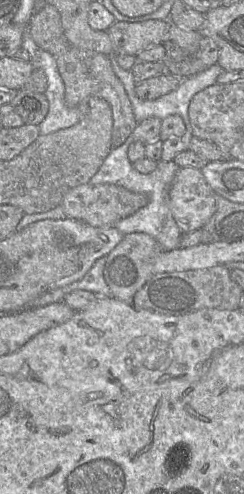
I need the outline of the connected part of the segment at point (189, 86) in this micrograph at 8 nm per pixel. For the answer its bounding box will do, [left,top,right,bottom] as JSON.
[111,54,223,134]

